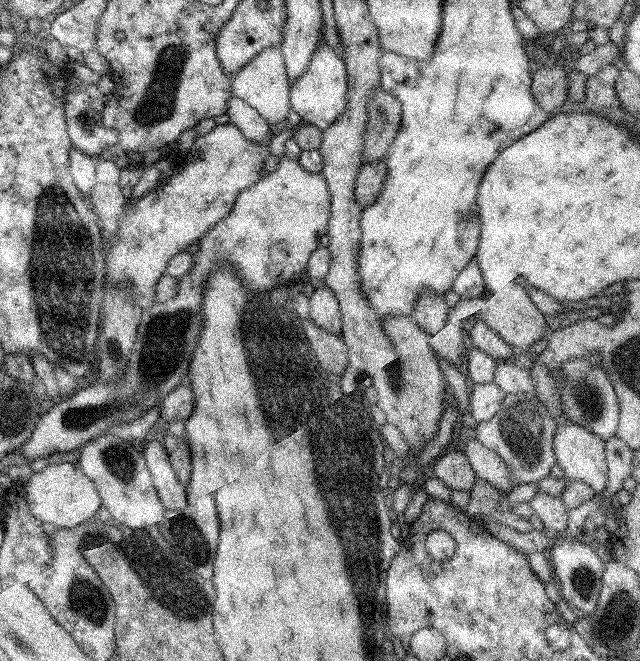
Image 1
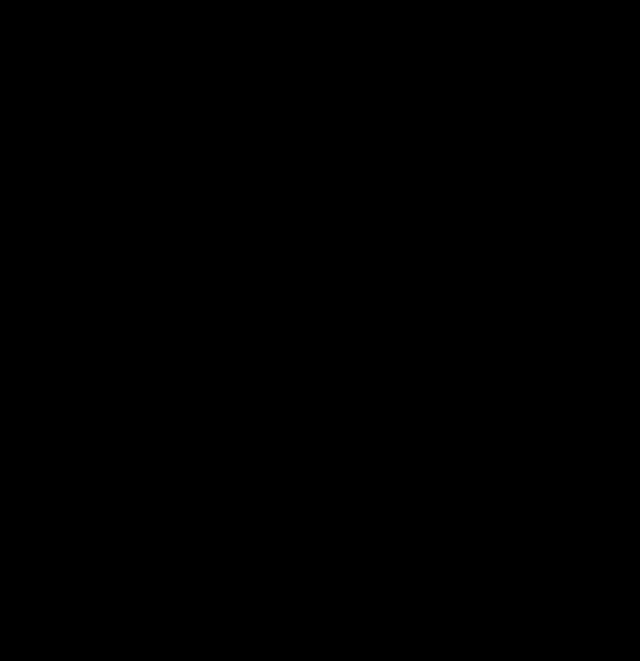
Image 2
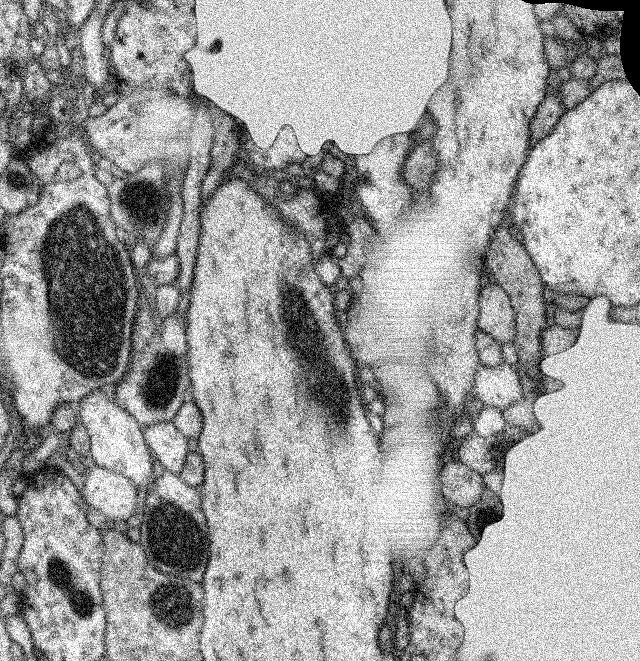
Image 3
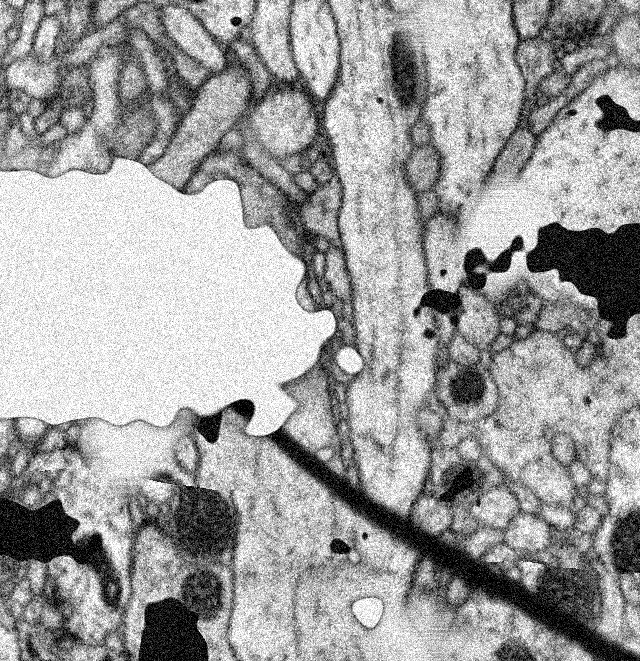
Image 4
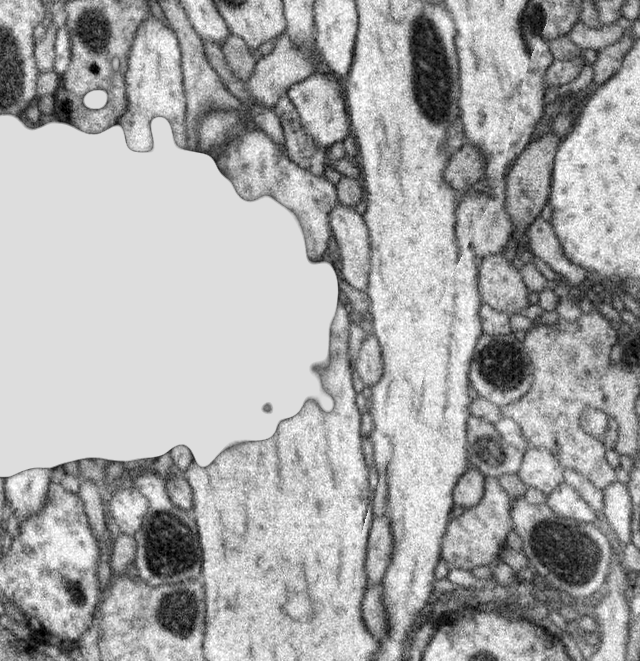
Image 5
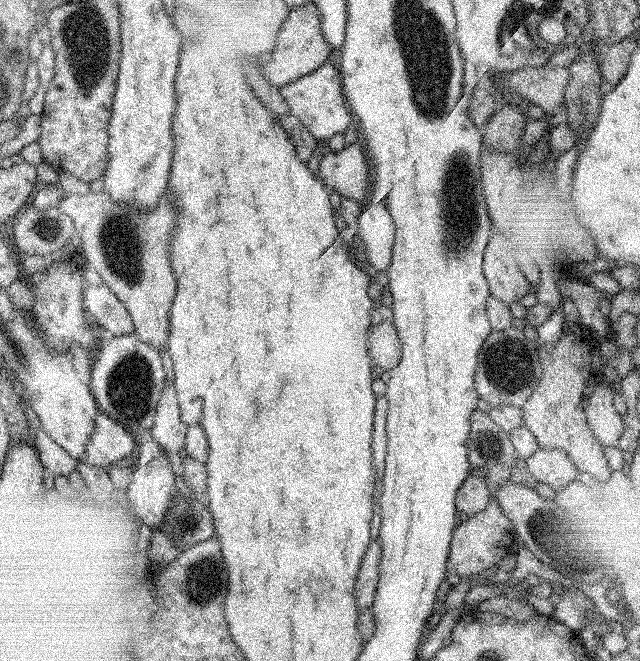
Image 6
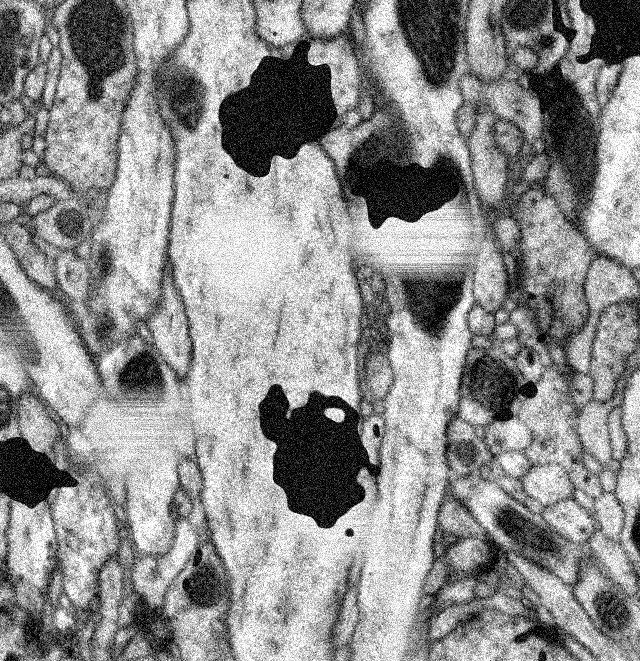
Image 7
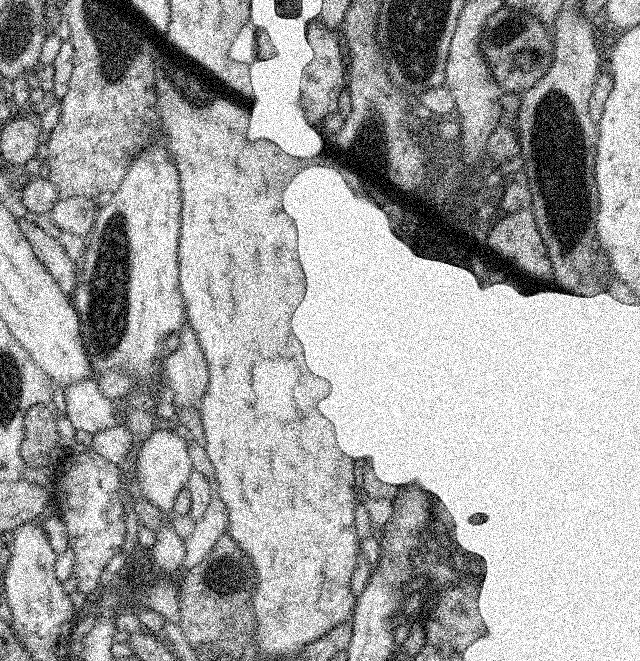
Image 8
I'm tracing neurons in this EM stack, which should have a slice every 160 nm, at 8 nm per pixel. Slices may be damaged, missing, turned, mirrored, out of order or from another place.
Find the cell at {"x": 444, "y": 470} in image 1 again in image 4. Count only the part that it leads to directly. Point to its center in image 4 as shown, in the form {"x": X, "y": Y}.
{"x": 428, "y": 517}

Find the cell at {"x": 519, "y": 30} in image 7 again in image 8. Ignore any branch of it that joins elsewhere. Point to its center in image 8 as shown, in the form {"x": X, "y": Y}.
{"x": 520, "y": 51}

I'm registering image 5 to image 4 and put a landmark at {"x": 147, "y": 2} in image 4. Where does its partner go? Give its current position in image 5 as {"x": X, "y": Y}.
{"x": 170, "y": 1}

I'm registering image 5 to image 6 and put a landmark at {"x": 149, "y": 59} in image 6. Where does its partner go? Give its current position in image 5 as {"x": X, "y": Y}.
{"x": 156, "y": 56}

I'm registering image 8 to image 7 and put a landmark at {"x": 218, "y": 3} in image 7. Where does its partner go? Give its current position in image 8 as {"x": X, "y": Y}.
{"x": 207, "y": 19}

